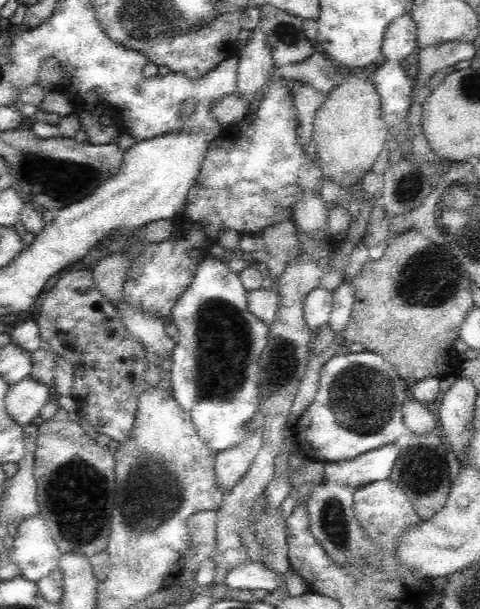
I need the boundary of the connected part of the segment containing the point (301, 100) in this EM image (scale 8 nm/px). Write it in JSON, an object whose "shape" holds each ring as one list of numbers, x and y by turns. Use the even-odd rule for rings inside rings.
{"shape":[[304,81,295,82,296,90,293,91,293,103,299,118,297,137,301,145,306,149,312,144,312,132,314,132,314,116,316,110,325,101,326,93,321,93]]}

